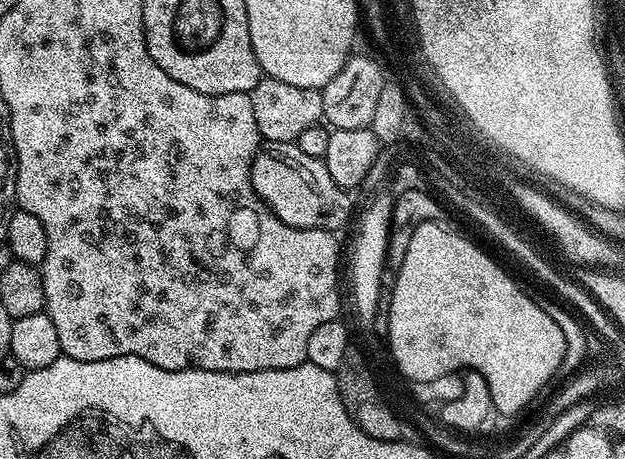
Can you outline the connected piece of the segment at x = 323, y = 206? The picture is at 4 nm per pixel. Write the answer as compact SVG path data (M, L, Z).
M295 142L261 143L252 160L252 185L279 220L295 228L321 228L335 233L352 216L352 200L334 182L319 156L304 153Z

